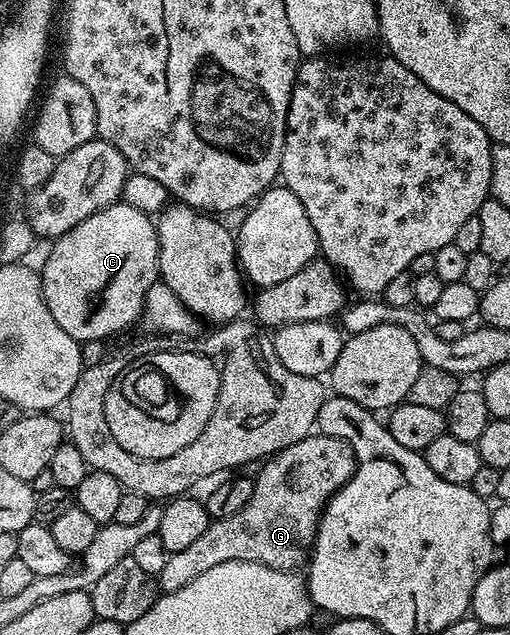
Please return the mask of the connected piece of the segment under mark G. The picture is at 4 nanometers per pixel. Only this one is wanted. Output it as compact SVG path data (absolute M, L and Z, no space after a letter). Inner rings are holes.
M312 432L289 444L289 448L272 454L259 468L259 474L254 475L253 497L241 512L214 519L196 542L188 544L181 552L167 555L165 568L161 568L157 576L162 593L177 592L177 588L185 588L185 584L209 572L209 568L226 562L252 562L265 564L265 568L292 572L308 565L315 549L319 517L329 499L355 471L353 448L343 438Z

